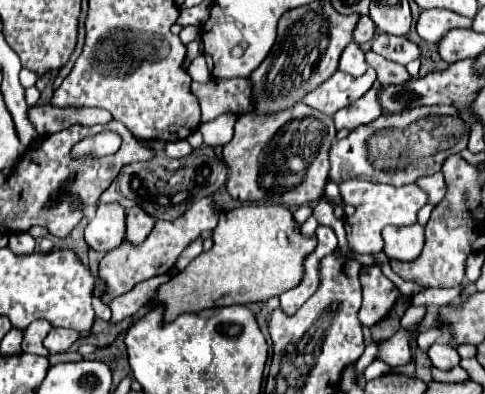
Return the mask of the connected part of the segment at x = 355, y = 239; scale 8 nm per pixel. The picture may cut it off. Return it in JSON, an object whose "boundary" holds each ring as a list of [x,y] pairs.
{"boundary":[[[346,179],[338,183],[342,201],[346,205],[354,205],[356,213],[352,217],[344,219],[344,229],[346,229],[346,239],[352,251],[356,253],[378,253],[382,247],[382,235],[380,231],[386,225],[414,225],[418,211],[428,203],[428,195],[416,185],[404,185],[404,187],[390,187],[390,185],[380,185],[380,183],[366,183],[360,179]]]}

